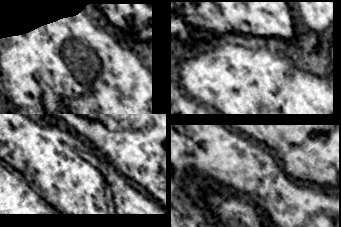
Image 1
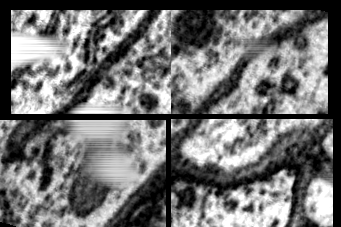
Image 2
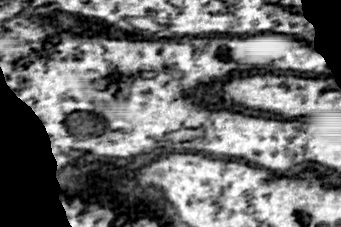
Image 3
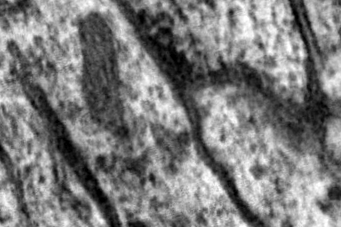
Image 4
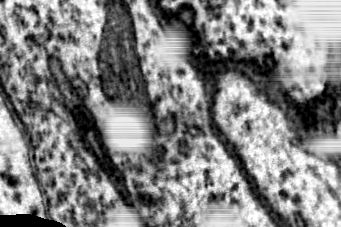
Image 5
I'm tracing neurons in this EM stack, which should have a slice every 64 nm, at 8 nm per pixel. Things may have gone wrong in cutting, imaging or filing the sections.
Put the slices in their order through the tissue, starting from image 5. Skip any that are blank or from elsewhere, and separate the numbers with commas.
5, 4, 2, 1, 3

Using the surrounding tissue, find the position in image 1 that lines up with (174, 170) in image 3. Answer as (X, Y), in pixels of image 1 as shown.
(187, 71)

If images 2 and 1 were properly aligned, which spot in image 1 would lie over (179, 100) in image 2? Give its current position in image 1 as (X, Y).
(211, 146)

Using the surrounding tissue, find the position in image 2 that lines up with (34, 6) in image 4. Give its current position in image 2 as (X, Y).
(21, 207)

